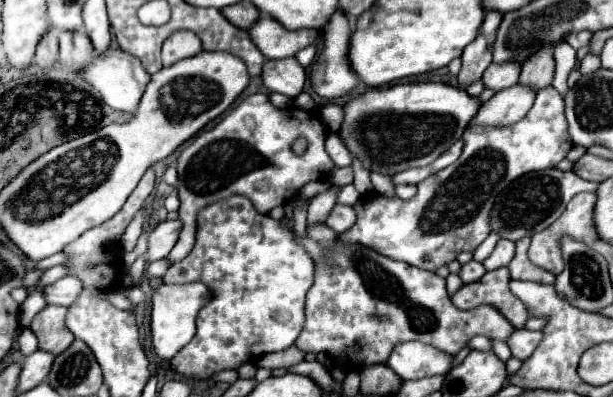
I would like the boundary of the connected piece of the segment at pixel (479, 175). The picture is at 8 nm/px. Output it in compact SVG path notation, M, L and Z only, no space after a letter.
M553 86L539 90L533 108L519 122L487 130L469 126L463 140L465 148L461 158L447 170L423 180L411 200L401 200L397 196L359 198L353 206L357 222L343 232L339 240L343 244L359 242L393 260L403 260L417 268L435 272L455 260L457 252L473 252L489 236L489 212L499 190L507 188L515 178L531 170L553 168L573 146L567 134L563 98Z

